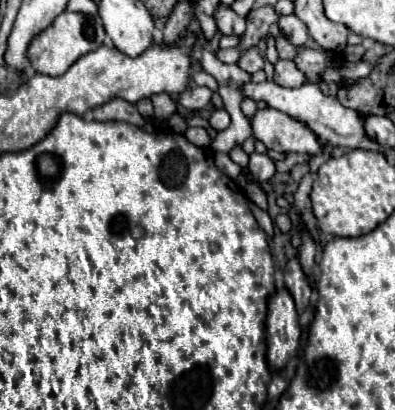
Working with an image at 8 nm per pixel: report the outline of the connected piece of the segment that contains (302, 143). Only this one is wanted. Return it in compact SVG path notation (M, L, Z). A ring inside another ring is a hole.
M273 108L257 110L253 116L253 136L261 140L269 150L277 152L305 152L309 156L323 152L321 142L309 134L307 126L293 122L289 114L281 114L281 110Z

